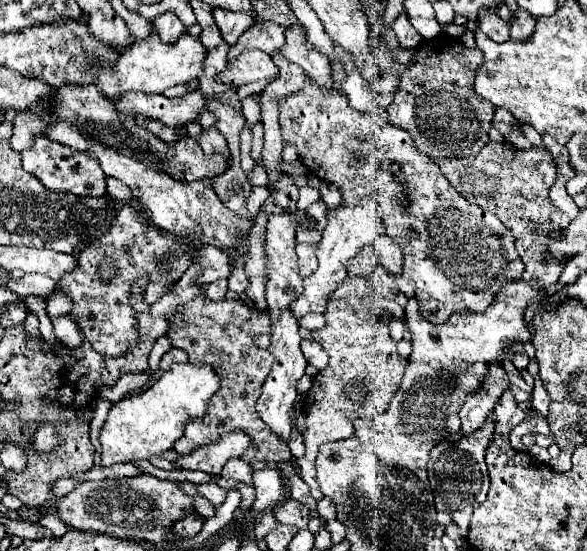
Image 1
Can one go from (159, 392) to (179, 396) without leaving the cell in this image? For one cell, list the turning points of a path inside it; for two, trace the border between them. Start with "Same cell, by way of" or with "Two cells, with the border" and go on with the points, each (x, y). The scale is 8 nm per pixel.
Same cell, by way of (169, 391)

